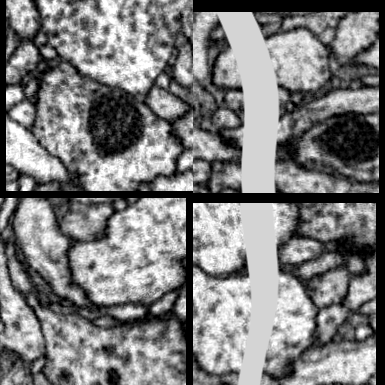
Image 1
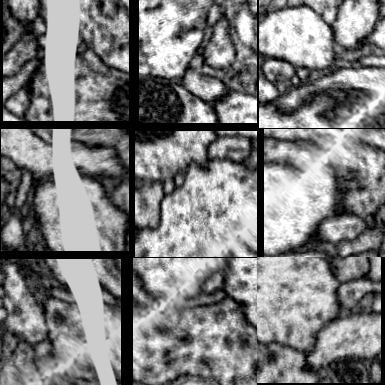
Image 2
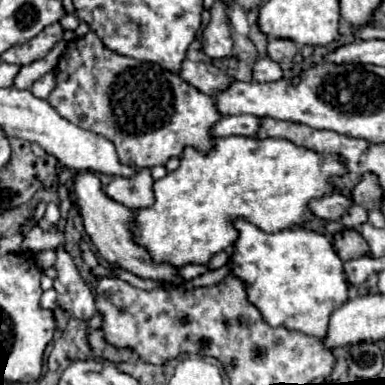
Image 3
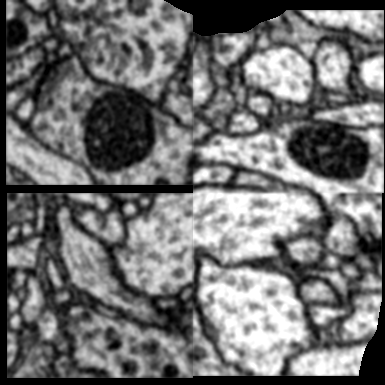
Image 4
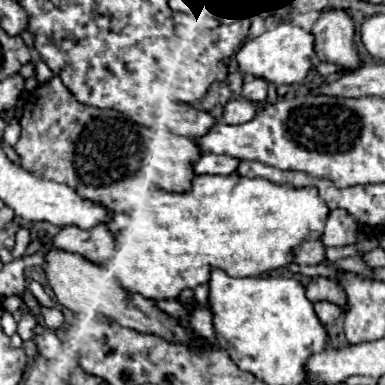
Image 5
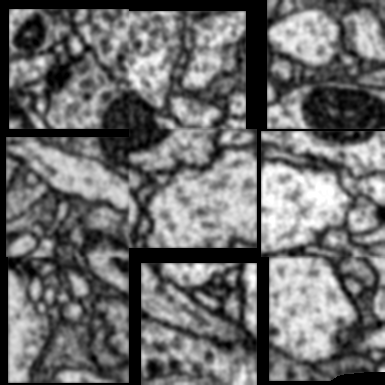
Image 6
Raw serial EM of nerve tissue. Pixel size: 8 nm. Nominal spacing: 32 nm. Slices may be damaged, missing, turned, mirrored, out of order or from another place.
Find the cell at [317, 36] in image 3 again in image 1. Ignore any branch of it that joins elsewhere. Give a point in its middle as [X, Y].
[298, 60]

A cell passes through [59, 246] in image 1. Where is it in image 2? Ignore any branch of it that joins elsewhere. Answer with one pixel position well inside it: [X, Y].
[103, 228]

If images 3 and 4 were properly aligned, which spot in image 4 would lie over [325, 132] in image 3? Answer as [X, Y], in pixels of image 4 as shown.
[300, 190]

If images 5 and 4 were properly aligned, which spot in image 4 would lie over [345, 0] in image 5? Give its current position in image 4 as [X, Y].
[343, 38]

